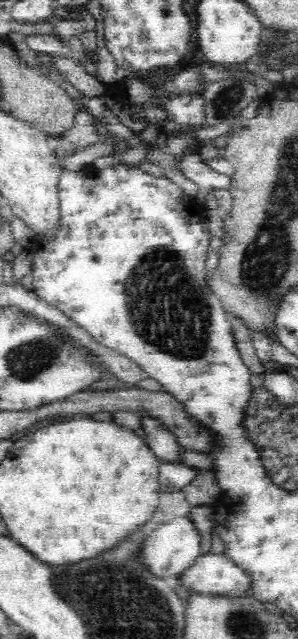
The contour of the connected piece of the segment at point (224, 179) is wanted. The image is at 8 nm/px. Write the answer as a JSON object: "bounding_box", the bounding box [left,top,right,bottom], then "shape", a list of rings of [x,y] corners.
{"bounding_box":[178,154,233,193],"shape":[[[197,154],[183,155],[178,166],[189,180],[197,183],[199,191],[204,193],[217,189],[229,190],[233,182],[233,177],[213,171]]]}

